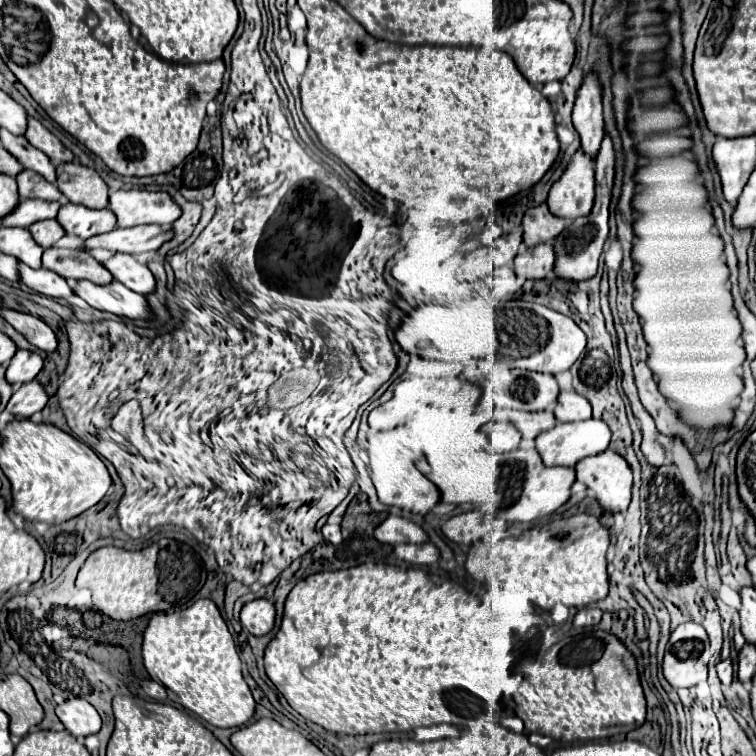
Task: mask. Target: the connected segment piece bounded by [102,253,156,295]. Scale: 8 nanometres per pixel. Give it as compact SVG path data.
M116 253L112 255L108 261L102 261L102 265L112 273L112 277L116 281L120 281L122 285L126 285L128 289L146 295L152 293L154 289L154 275L150 273L150 269L142 263L138 263L132 255L126 253Z

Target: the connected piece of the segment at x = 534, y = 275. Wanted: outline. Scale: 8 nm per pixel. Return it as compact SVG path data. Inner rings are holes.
M540 243L516 255L514 269L526 279L544 279L554 269L554 249L550 243Z

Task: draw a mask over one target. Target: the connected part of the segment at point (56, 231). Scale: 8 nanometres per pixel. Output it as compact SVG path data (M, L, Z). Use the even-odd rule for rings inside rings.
M44 219L44 221L36 221L28 227L30 235L34 237L34 241L42 247L50 247L54 245L58 239L62 239L66 233L64 229L60 229L60 223L56 223L56 219Z

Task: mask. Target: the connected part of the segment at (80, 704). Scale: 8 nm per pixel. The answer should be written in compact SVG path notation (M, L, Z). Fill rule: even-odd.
M68 699L62 705L56 707L56 715L62 721L62 725L78 739L84 739L86 735L98 733L102 719L98 711L84 699Z

